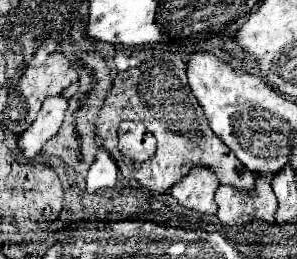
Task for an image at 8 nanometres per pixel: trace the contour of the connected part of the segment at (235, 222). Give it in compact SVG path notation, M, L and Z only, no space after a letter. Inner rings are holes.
M255 174L257 194L241 194L231 186L219 186L215 192L215 202L219 206L217 220L225 226L245 226L253 220L263 220L275 224L277 198L271 190L267 176Z

